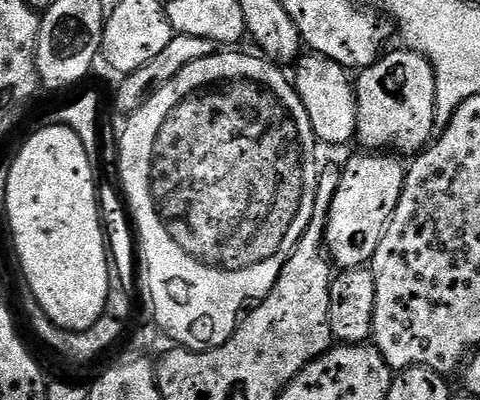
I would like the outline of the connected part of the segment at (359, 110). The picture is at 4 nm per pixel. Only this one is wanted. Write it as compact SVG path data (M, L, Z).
M398 47L395 53L390 52L391 51L383 52L382 56L378 58L377 63L369 65L367 69L363 69L357 74L356 80L354 81L354 94L356 95L356 129L354 135L357 144L362 144L361 148L366 151L393 151L398 155L403 155L402 153L417 155L430 144L436 133L436 122L434 120L434 113L438 109L436 107L436 75L434 74L434 68L430 60L424 55L413 53L411 49L405 47Z

